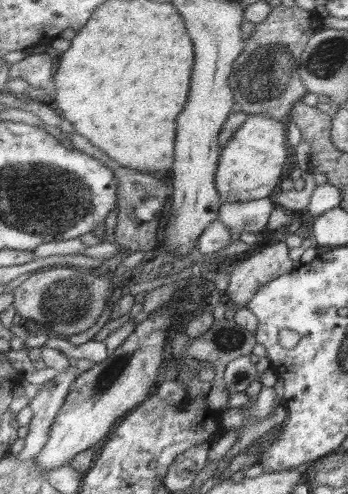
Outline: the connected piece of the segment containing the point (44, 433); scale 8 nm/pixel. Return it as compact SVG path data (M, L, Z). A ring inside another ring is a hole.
M70 366L58 372L46 384L38 387L38 393L30 399L32 417L27 424L28 431L24 437L24 447L15 455L15 460L25 462L37 457L47 442L55 415L63 404L69 385L75 380L79 371Z

